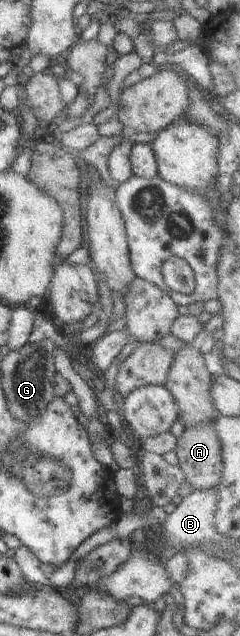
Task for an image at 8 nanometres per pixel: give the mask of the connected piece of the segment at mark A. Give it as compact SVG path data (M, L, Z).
M213 424L187 428L177 438L178 467L194 490L219 487L224 471L220 448Z

